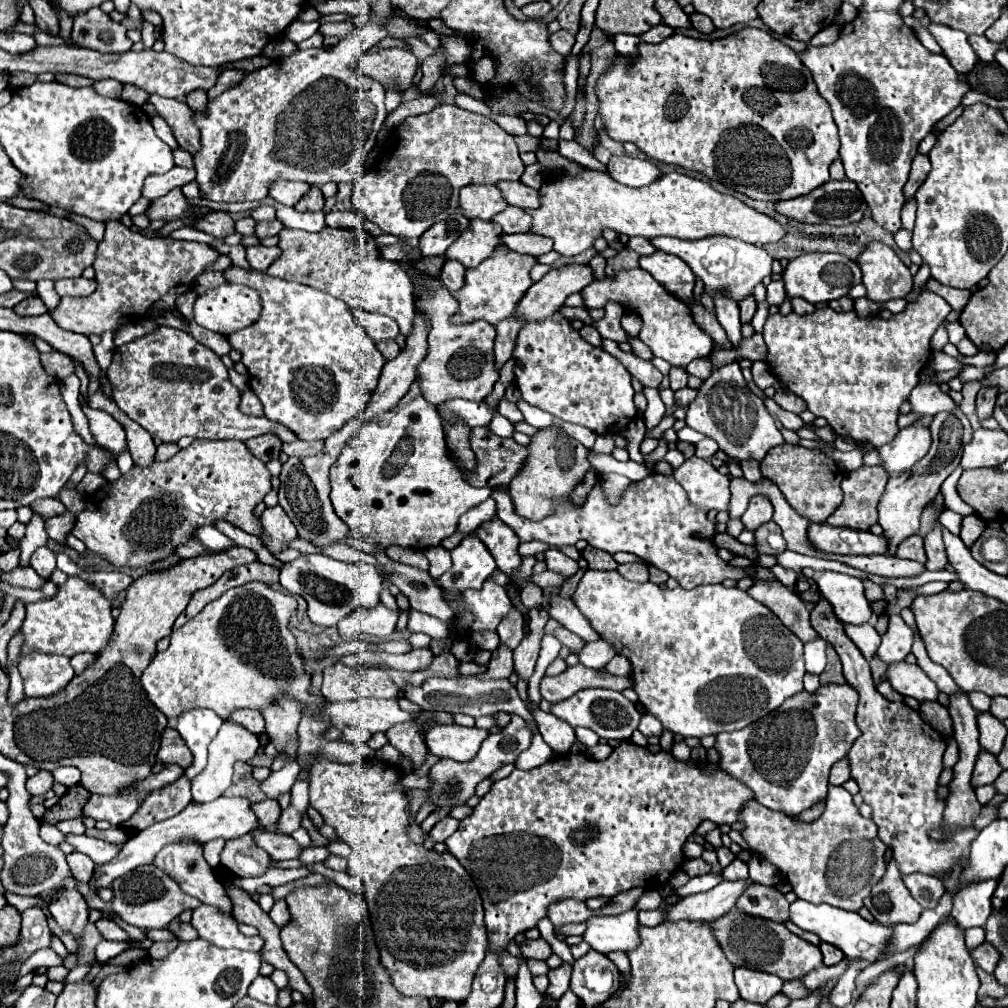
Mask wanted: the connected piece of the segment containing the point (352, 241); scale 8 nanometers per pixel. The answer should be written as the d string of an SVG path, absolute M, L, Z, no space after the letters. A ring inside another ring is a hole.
M284 227L278 233L278 237L280 237L278 245L282 253L272 263L272 267L266 269L270 277L300 281L304 285L312 285L316 289L328 291L330 295L342 299L352 309L356 321L366 329L366 333L376 343L394 339L398 335L398 327L404 333L404 337L412 331L412 319L416 315L416 307L412 299L412 283L400 263L386 261L380 257L376 241L368 231L326 227L318 233L308 233L308 231Z

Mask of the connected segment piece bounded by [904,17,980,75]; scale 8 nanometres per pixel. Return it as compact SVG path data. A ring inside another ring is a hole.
M906 17L904 23L908 27L918 27L918 25L926 25L930 29L930 33L936 37L938 45L942 47L942 53L948 57L948 61L952 63L952 67L958 73L970 73L974 69L974 65L980 61L976 51L972 49L972 45L968 43L968 35L964 31L956 31L950 29L946 25L936 25L930 19L914 19L914 17Z

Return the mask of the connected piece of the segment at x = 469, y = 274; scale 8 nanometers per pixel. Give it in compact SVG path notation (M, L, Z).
M498 247L498 249L506 249L506 253L498 251L492 259L482 261L478 267L466 269L464 287L456 291L456 295L452 295L458 301L458 311L452 315L452 323L472 323L484 319L496 325L500 319L514 313L518 301L532 285L530 269L536 265L536 257L520 255L516 251L510 251L508 247Z

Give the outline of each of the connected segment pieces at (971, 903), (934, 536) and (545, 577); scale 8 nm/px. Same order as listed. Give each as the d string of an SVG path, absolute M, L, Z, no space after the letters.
M986 879L984 883L976 883L972 887L964 887L964 891L956 893L952 905L952 919L960 929L982 927L986 917L992 913L992 895L998 885L998 879Z
M936 515L936 521L934 521L932 531L924 537L924 547L926 547L926 555L928 555L926 569L928 571L940 571L940 569L944 569L946 563L948 563L948 559L946 559L946 553L944 553L942 525L938 521L938 515Z
M544 571L540 575L530 575L528 581L534 583L534 585L538 585L540 589L546 589L546 587L552 587L552 585L560 587L564 583L564 579L558 573L554 573L554 571Z

